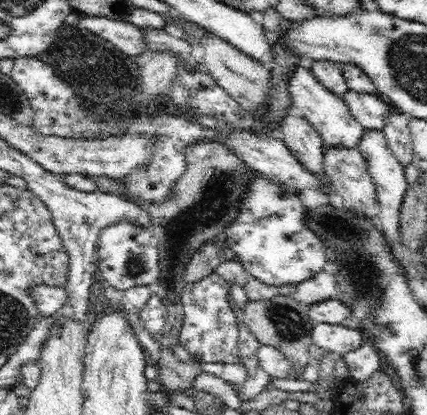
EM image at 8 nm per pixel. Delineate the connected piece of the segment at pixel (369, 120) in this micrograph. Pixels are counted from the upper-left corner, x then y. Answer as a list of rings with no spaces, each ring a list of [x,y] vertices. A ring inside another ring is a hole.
[[[347,90],[342,98],[351,115],[365,128],[381,130],[390,114],[391,104],[375,93],[359,93]]]

